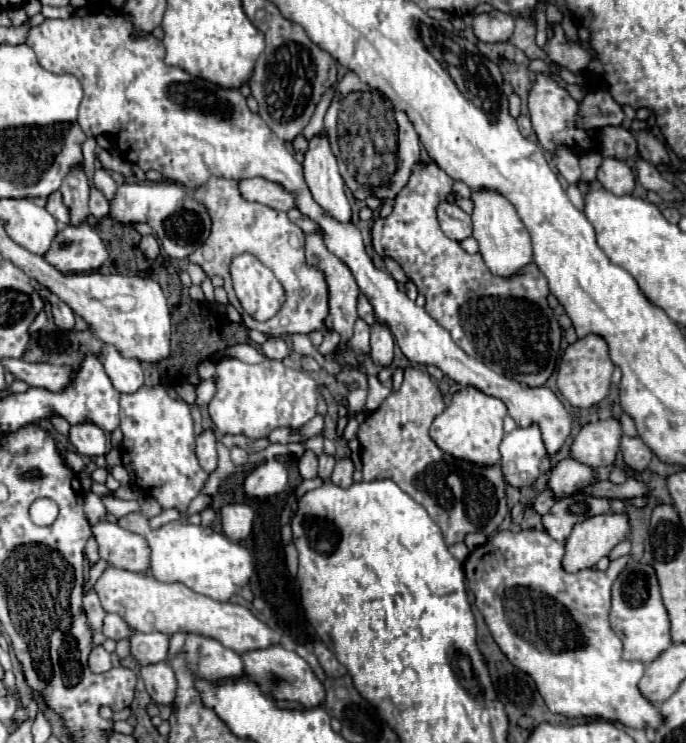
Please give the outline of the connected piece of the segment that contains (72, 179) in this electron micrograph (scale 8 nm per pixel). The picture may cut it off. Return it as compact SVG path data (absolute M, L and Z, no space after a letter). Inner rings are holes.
M73 165L69 169L59 191L67 207L75 211L75 223L83 223L89 215L89 191L91 191L91 183L83 171L83 165Z

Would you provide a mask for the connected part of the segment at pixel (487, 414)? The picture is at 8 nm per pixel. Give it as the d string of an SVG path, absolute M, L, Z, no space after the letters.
M465 387L459 393L455 393L451 405L439 417L435 417L431 425L431 439L437 443L437 447L443 453L455 459L463 459L479 467L491 467L501 461L499 445L505 437L503 431L505 415L507 415L507 407L501 399L483 395L475 387Z

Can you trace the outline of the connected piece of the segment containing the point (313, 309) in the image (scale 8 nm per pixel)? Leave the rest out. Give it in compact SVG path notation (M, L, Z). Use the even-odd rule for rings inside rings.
M223 177L209 179L205 185L201 185L195 191L195 199L203 199L203 203L207 203L207 211L211 215L213 227L211 227L209 239L189 255L189 261L197 263L207 273L207 277L213 277L213 275L223 277L225 281L223 287L227 291L229 303L241 313L241 319L247 325L247 329L257 329L267 337L281 337L281 335L293 335L293 333L309 335L313 331L323 331L325 319L329 315L329 287L323 271L319 267L305 263L305 255L303 255L305 233L295 223L291 223L283 211L275 211L261 203L245 201L237 191L237 181L231 181L231 179L223 179ZM237 253L253 253L261 263L267 263L267 267L273 269L275 277L279 279L279 283L287 293L287 299L279 309L279 313L265 323L251 319L241 309L233 293L229 263L231 263L231 257Z

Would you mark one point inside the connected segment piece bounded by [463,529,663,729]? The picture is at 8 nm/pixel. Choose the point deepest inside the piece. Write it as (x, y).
(553, 625)

